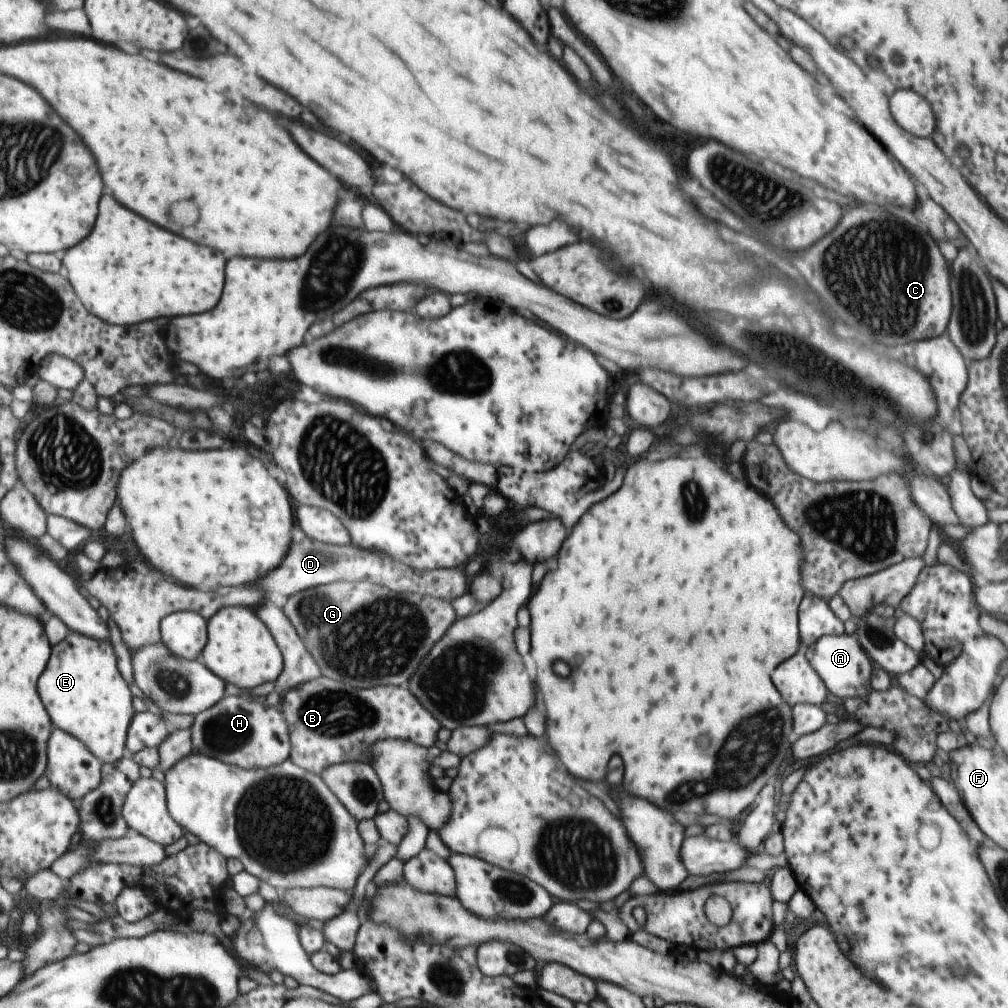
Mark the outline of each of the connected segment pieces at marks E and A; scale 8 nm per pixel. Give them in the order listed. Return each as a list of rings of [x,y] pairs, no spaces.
[[[70,632],[54,646],[54,656],[51,657],[47,670],[39,679],[39,694],[42,696],[47,710],[53,719],[54,727],[66,730],[85,742],[91,752],[105,762],[115,763],[127,755],[126,744],[131,723],[135,718],[133,692],[125,678],[117,668],[117,658],[109,638],[99,640],[79,632]]]
[[[853,634],[820,637],[813,645],[807,646],[805,658],[827,686],[827,690],[837,698],[863,698],[865,694],[869,694],[871,686],[869,678],[871,678],[873,662],[859,646]]]

